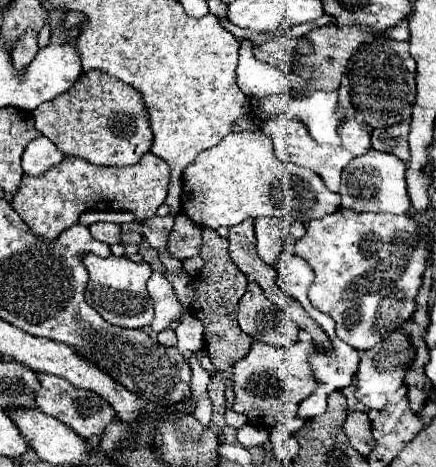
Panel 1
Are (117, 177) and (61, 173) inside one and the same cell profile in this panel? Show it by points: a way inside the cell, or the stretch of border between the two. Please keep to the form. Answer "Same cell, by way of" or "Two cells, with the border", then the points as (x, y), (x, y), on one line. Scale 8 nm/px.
Same cell, by way of (91, 169)

